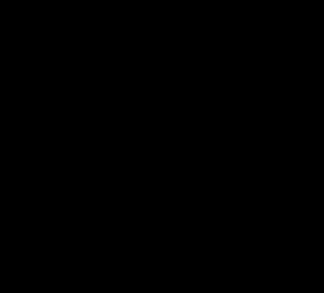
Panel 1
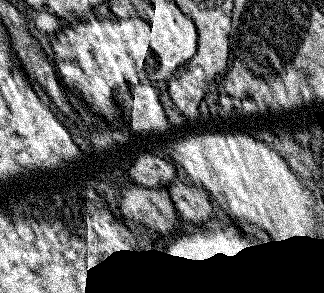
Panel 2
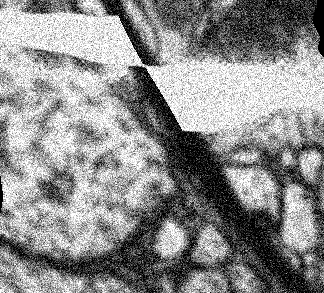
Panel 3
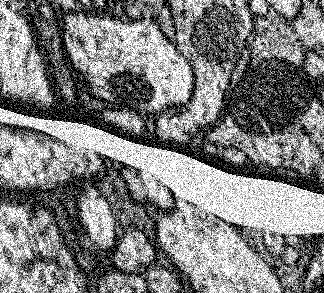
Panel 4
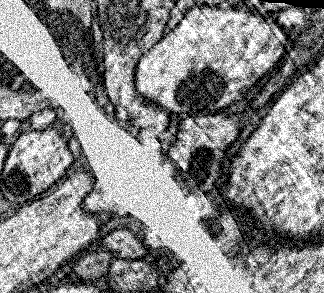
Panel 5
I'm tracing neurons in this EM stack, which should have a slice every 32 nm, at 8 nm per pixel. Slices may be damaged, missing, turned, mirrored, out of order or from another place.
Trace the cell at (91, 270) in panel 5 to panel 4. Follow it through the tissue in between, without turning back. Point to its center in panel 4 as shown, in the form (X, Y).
(165, 287)

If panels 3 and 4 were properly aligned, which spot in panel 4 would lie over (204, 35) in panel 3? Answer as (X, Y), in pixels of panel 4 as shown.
(243, 76)

